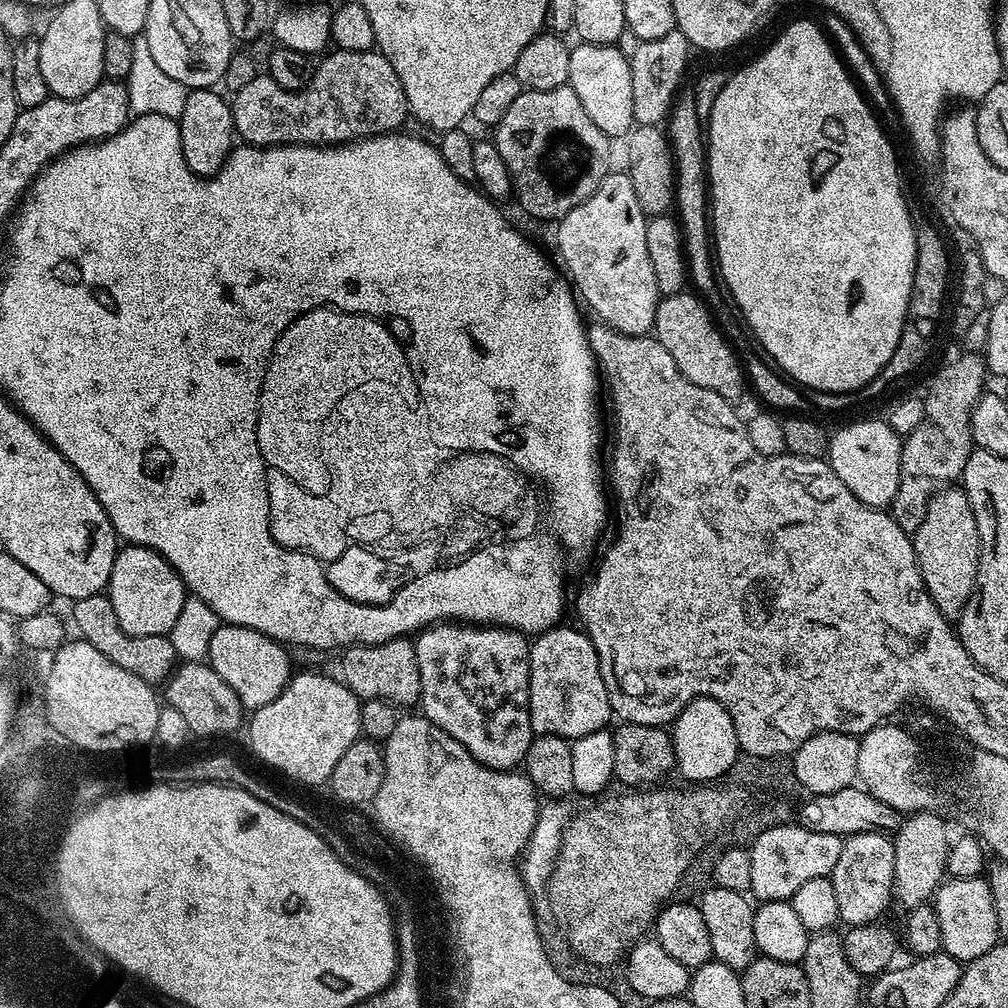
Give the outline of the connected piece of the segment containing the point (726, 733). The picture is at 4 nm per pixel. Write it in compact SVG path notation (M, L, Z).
M708 696L692 700L676 715L670 735L676 755L675 771L680 771L688 782L716 782L719 776L731 770L740 752L740 743L734 734L734 722L727 708Z

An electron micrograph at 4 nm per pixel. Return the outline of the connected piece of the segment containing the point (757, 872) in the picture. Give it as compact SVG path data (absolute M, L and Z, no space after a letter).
M769 830L760 832L751 841L750 854L750 892L757 901L787 900L810 878L831 877L834 862L842 850L844 840L834 834L821 832L788 832L792 830Z

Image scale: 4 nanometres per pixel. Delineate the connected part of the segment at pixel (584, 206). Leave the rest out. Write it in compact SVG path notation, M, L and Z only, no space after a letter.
M609 171L598 190L555 225L556 248L579 299L588 303L599 323L627 336L647 336L656 327L656 311L662 299L646 251L648 220L638 198L634 198L631 175L616 171Z

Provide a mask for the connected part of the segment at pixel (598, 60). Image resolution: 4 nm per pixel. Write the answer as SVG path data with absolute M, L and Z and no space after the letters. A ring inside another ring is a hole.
M577 43L570 54L570 78L567 87L578 94L578 102L582 102L582 110L590 114L590 119L598 130L602 130L610 138L627 137L634 127L634 86L632 85L632 62L622 55L619 48L610 44Z

